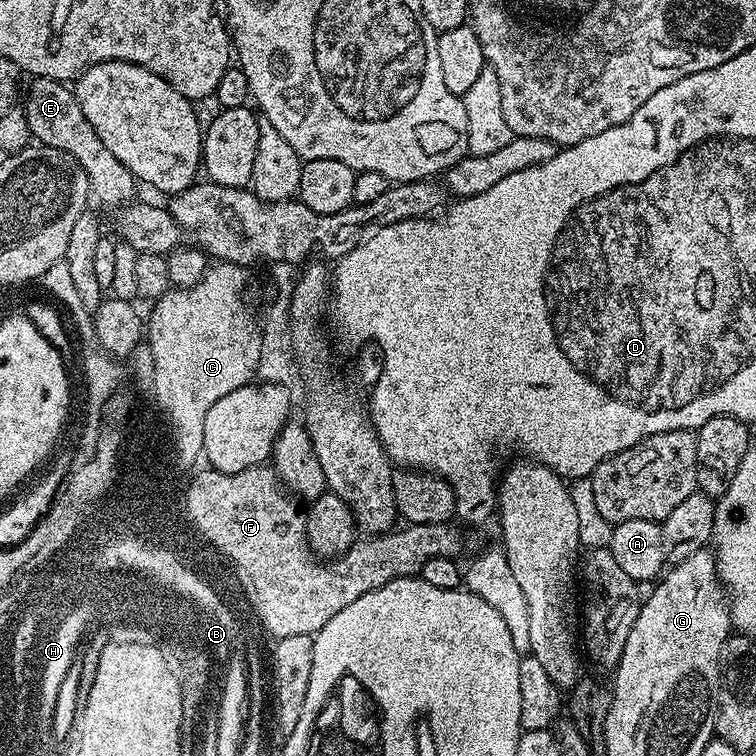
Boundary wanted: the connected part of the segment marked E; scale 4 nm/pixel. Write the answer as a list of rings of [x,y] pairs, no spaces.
[[[37,76],[31,83],[22,107],[28,129],[32,131],[32,140],[37,145],[62,150],[73,156],[88,175],[91,195],[95,199],[97,196],[106,207],[116,210],[129,203],[135,197],[132,195],[138,189],[138,181],[130,169],[122,166],[122,162],[118,162],[118,158],[114,158],[114,154],[102,146],[102,138],[94,134],[94,126],[86,122],[86,114],[82,114],[82,108],[78,106],[75,91],[65,81],[45,76]]]

